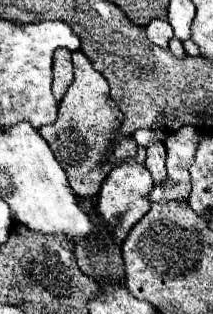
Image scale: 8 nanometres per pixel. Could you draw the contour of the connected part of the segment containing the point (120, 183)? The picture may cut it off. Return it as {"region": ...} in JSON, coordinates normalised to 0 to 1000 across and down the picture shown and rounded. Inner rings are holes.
{"region":[[[563,519],[526,538],[526,551],[498,557],[469,615],[451,627],[451,672],[488,697],[507,723],[526,723],[535,774],[573,780],[629,710],[648,710],[685,672],[704,672],[704,602],[714,602],[714,564],[704,545],[657,519]]]}

